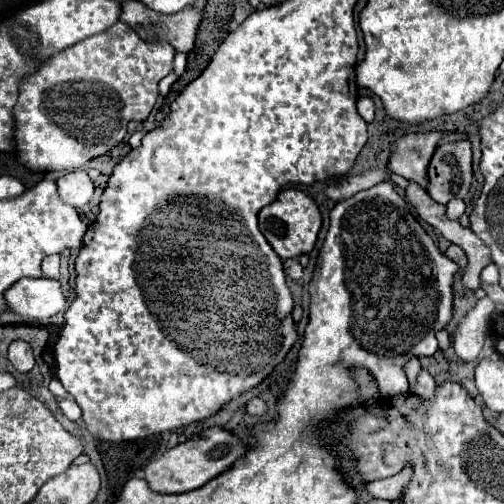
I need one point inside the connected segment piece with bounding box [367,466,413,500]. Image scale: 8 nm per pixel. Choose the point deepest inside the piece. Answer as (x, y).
(390, 488)

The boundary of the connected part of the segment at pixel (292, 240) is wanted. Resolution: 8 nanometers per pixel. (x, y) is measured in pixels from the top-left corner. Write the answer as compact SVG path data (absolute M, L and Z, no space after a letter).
M287 188L277 194L275 202L271 202L259 212L259 228L267 238L267 242L273 246L273 250L279 254L279 258L287 260L313 250L319 228L321 228L321 214L313 198L309 198L301 190Z

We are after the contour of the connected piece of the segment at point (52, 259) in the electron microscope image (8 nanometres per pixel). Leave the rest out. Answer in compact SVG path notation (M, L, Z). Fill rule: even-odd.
M51 254L43 258L41 270L43 270L43 276L47 278L59 278L59 254Z

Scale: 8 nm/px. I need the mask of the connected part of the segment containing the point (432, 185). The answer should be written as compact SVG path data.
M469 140L441 144L429 164L429 196L447 204L451 198L465 198L473 182Z

